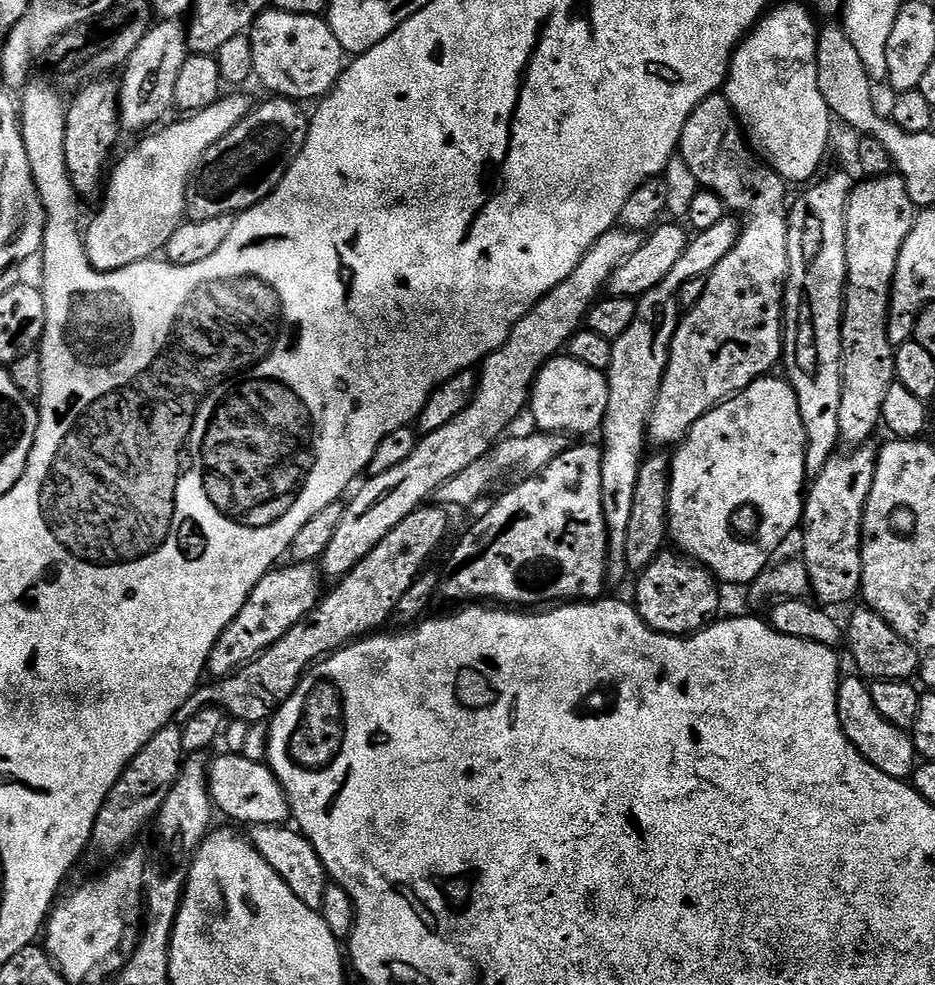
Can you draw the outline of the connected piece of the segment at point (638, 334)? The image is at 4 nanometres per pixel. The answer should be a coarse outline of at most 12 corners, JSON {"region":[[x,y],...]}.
{"region":[[728,214],[689,239],[612,341],[602,429],[606,580],[622,583],[648,419],[680,291],[736,245]]}

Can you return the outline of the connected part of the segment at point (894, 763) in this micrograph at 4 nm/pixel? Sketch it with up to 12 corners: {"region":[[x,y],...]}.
{"region":[[867,679],[836,691],[846,738],[882,774],[907,781],[911,735],[874,706]]}

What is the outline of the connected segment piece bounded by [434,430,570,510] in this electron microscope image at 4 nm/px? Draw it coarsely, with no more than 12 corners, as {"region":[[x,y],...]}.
{"region":[[563,432],[509,435],[442,482],[435,503],[478,503],[503,476],[531,478],[570,446]]}

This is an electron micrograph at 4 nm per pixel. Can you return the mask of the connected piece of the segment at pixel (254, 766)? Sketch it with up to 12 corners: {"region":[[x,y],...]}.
{"region":[[224,752],[209,763],[215,809],[256,827],[291,808],[263,761]]}

